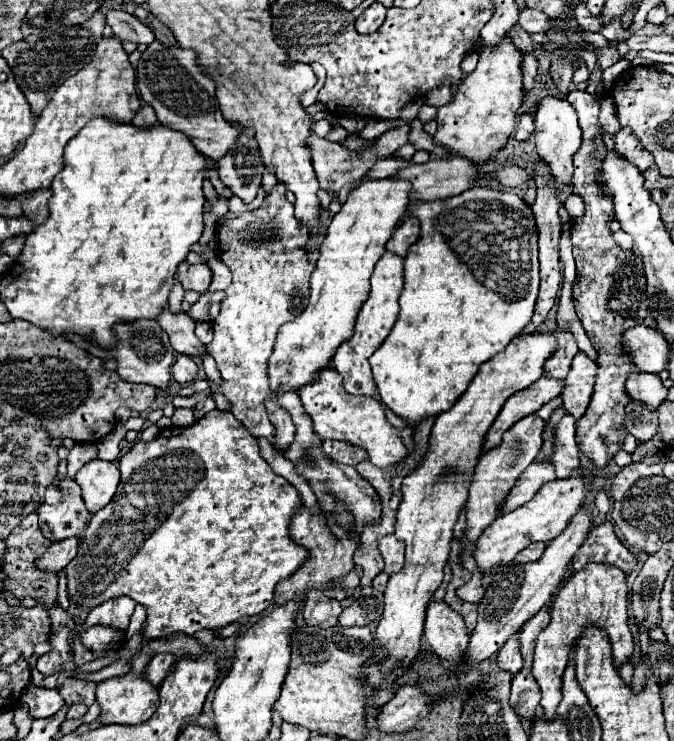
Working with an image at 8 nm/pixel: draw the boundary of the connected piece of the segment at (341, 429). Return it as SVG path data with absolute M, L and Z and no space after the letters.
M325 369L319 375L317 383L305 385L299 391L299 397L303 401L305 411L313 419L315 433L321 439L337 439L337 441L347 441L351 445L357 445L367 451L369 461L377 467L391 467L403 461L403 457L409 455L401 441L399 429L395 429L383 413L383 405L373 399L373 397L355 397L349 395L343 389L343 381L335 369Z

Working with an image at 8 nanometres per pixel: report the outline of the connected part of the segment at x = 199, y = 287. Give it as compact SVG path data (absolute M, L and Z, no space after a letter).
M181 263L177 269L177 281L183 285L185 291L197 291L205 293L211 283L211 269L207 263Z

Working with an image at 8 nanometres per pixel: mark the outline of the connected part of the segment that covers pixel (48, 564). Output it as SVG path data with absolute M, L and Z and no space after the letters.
M69 537L67 541L53 543L39 559L35 559L35 567L43 569L47 573L59 573L75 557L77 547L79 547L79 539L77 537Z

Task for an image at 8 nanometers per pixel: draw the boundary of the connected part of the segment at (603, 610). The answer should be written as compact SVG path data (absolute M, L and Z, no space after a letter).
M591 563L583 571L573 573L573 577L563 585L551 605L551 623L539 633L535 645L535 661L533 661L533 677L541 687L543 699L541 707L545 711L547 721L555 719L555 709L561 703L561 679L569 661L571 649L575 649L577 639L585 633L589 625L597 625L603 629L611 641L611 655L615 667L631 661L635 655L635 641L627 625L627 585L625 573L615 569L613 565Z

